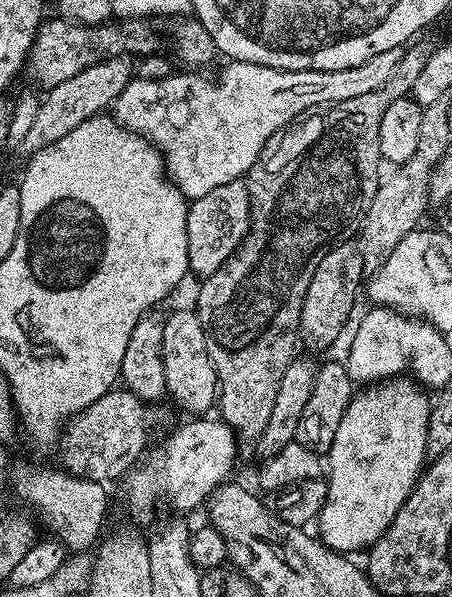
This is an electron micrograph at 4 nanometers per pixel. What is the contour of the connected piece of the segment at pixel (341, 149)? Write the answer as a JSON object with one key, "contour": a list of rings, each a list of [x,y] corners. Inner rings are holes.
{"contour":[[[421,41],[403,52],[400,63],[396,63],[396,71],[392,71],[384,87],[311,112],[270,136],[270,142],[246,173],[244,180],[250,200],[250,226],[246,237],[225,266],[199,284],[202,286],[198,289],[196,304],[210,362],[214,365],[216,409],[218,405],[221,420],[236,434],[236,445],[241,452],[243,449],[253,454],[260,435],[264,435],[264,427],[268,427],[280,379],[284,379],[284,371],[296,356],[294,348],[300,345],[300,311],[304,307],[304,291],[308,291],[308,283],[312,283],[312,274],[333,245],[349,238],[350,232],[361,226],[362,216],[376,195],[380,180],[378,165],[383,164],[380,119],[384,119],[384,111],[388,111],[396,99],[413,90],[420,71],[424,71],[433,55],[435,42]]]}

